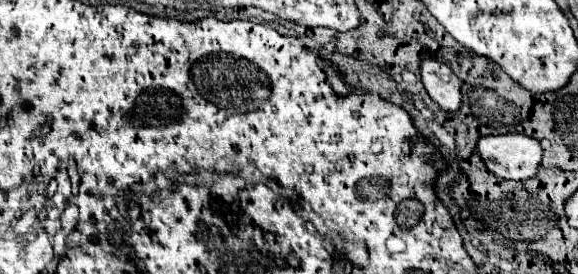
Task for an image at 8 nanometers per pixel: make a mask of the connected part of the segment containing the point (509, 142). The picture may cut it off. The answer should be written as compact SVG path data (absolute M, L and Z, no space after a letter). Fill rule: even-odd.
M521 133L479 137L477 153L489 173L511 181L533 177L543 155L539 141Z

